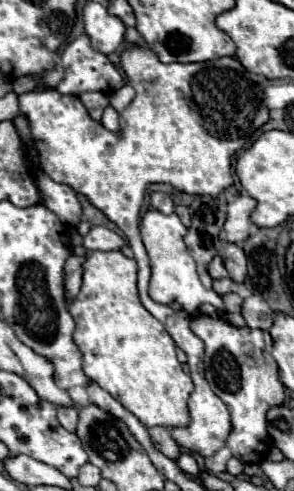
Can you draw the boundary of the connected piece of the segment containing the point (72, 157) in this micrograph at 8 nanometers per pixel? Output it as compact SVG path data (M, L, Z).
M128 47L122 53L122 67L126 73L128 85L134 87L136 97L134 101L120 113L122 129L118 133L112 133L104 129L102 123L94 121L82 101L78 97L62 95L54 89L50 91L28 91L20 95L20 111L28 117L32 137L36 151L40 155L42 171L58 181L68 183L76 193L84 195L92 207L100 209L112 223L116 223L124 235L130 241L130 247L134 251L134 259L138 263L138 291L142 305L166 327L166 331L172 335L176 345L188 355L188 367L190 377L194 381L194 391L188 399L190 409L190 425L188 427L176 427L172 429L172 439L178 443L178 447L188 449L192 453L200 453L202 457L214 455L222 441L226 441L226 433L230 433L230 415L226 405L212 393L212 389L206 385L204 379L204 363L202 353L204 345L194 333L190 333L190 315L184 311L174 311L166 305L158 305L148 297L148 279L150 279L150 259L146 255L146 249L140 239L138 223L140 223L140 207L144 201L144 189L150 183L168 183L178 191L192 193L192 195L210 195L218 197L224 189L232 185L232 155L244 147L244 141L250 133L258 131L268 121L268 107L264 105L264 93L258 83L252 81L248 71L240 65L234 57L220 57L210 63L160 63L158 57L154 57L152 51L146 51L142 47Z

